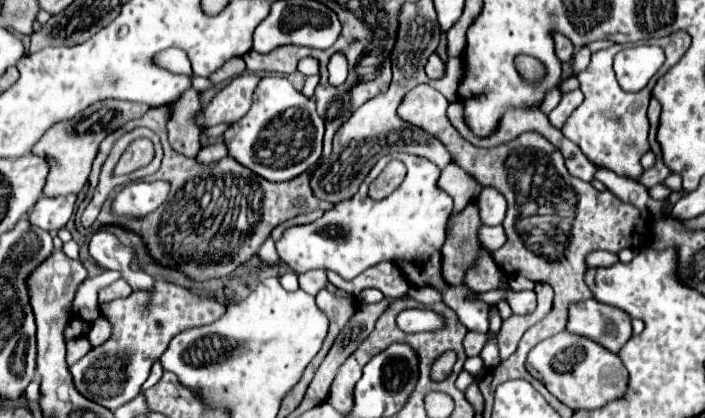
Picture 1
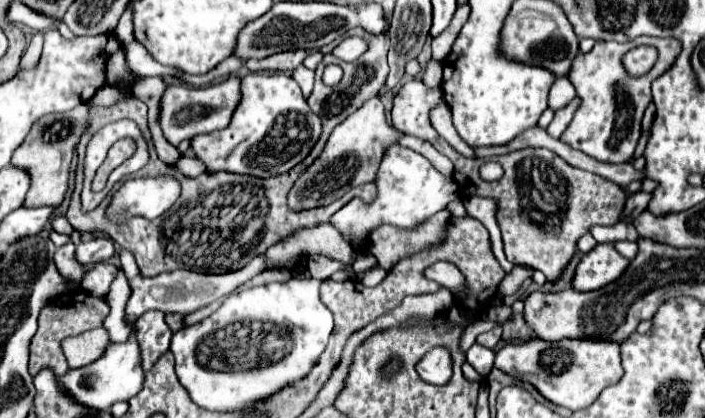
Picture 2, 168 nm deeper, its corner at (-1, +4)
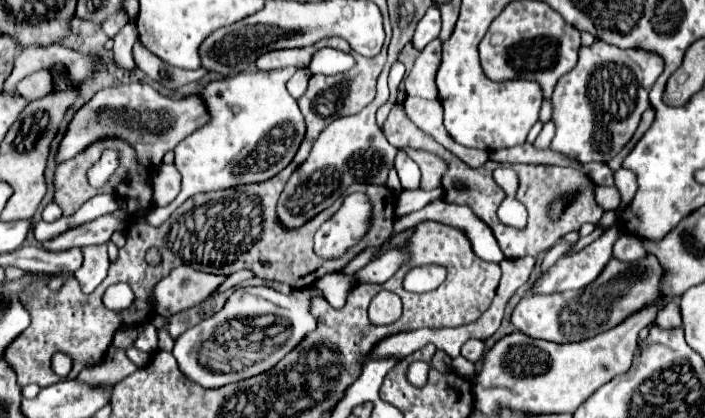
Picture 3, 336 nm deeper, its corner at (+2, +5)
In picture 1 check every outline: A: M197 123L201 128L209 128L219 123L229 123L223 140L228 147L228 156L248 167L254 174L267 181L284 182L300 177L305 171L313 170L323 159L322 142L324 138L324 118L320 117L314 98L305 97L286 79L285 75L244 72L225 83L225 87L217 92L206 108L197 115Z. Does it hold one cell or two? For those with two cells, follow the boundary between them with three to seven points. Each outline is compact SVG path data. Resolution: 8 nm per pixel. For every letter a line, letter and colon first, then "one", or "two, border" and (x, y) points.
A: two, border (262, 75), (254, 88), (251, 106), (245, 114), (230, 124)

